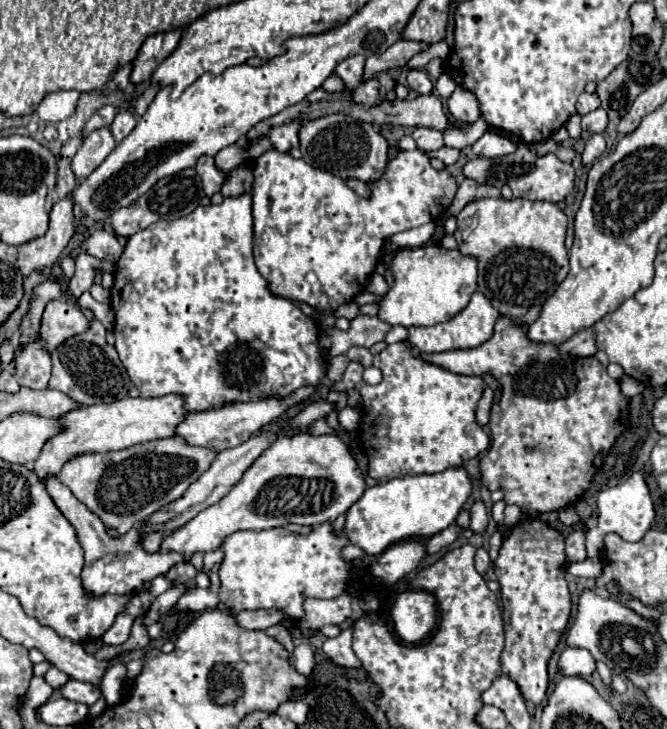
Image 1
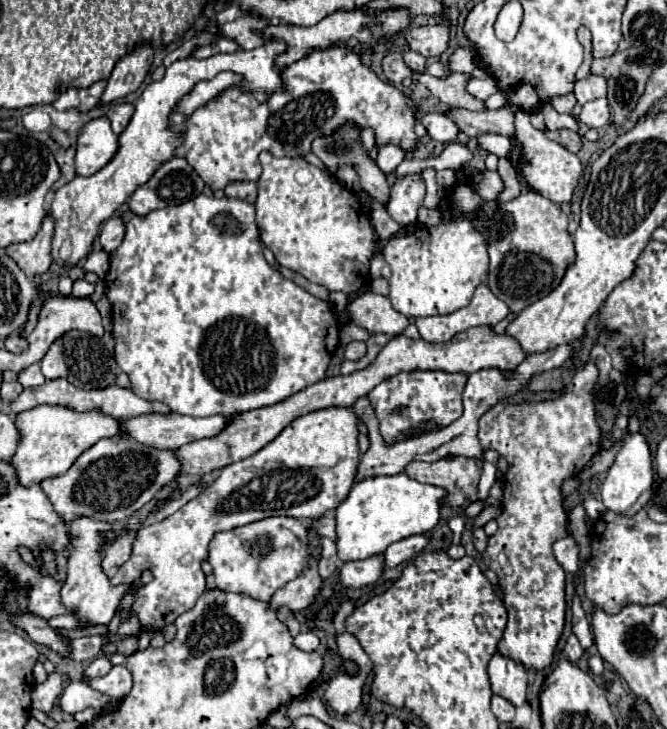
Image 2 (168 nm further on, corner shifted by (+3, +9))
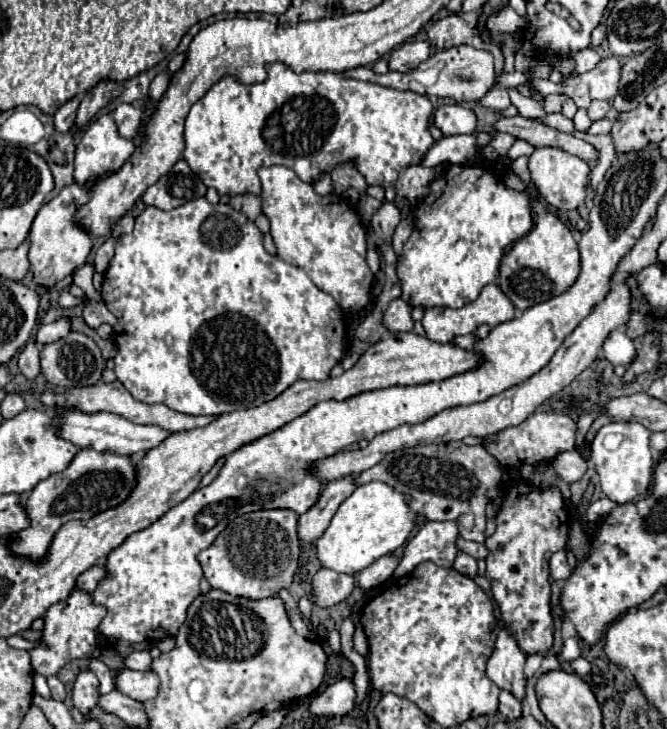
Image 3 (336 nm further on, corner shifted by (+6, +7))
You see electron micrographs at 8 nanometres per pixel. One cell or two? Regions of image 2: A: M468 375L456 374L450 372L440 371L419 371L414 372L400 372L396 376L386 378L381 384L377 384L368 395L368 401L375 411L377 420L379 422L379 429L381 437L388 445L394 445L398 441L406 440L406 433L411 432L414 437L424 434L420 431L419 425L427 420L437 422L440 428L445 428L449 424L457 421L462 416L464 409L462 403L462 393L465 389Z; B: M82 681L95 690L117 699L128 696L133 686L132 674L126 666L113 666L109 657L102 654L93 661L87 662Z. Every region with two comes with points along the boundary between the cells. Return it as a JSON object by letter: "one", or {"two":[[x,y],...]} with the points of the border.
{"A":"one","B":{"two":[[113,667],[102,676],[83,677]]}}

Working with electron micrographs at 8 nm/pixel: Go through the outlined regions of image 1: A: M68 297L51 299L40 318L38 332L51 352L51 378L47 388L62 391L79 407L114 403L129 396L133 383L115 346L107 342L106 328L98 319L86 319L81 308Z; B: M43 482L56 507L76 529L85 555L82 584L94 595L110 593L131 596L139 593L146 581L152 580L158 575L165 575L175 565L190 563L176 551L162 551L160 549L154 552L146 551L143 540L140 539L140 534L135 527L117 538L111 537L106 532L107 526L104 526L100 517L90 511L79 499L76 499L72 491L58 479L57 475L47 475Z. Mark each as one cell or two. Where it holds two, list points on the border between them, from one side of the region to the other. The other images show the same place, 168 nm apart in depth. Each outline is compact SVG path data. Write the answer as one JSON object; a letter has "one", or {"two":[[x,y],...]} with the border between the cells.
{"A":{"two":[[89,321],[88,326],[84,330],[66,338],[51,352]]},"B":"one"}

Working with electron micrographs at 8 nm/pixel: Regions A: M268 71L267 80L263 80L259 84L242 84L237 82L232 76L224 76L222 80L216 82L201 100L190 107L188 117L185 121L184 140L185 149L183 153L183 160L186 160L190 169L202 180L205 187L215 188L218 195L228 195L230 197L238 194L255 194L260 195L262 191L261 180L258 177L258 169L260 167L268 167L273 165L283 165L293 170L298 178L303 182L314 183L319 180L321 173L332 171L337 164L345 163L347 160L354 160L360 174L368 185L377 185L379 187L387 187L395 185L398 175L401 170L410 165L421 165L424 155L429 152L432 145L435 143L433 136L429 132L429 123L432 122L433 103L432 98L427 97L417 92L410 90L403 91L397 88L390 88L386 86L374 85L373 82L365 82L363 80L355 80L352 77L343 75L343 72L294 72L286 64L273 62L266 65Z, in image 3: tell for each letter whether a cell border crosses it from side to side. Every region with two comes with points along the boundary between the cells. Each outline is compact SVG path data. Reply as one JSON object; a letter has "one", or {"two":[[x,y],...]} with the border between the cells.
{"A":"one"}

